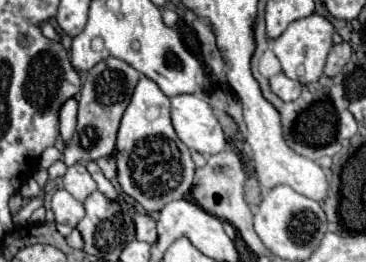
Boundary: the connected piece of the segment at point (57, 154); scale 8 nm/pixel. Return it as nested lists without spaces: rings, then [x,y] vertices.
[[[47,147],[47,149],[41,153],[41,157],[39,157],[39,165],[41,165],[43,169],[49,169],[57,159],[61,159],[61,151],[55,149],[55,147]]]

